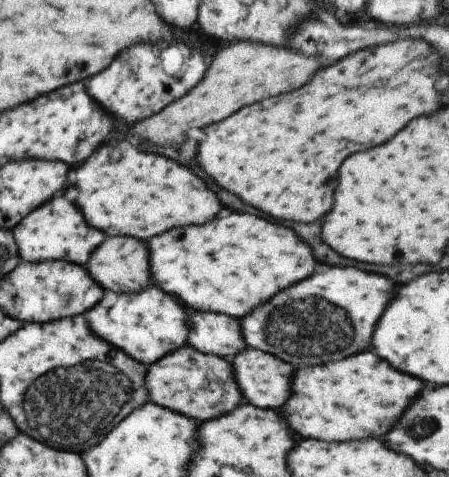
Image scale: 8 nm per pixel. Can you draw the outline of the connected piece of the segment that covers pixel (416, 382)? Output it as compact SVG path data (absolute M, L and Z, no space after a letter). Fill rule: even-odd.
M360 353L338 363L326 363L320 367L300 367L294 375L292 397L282 407L282 417L286 417L290 427L302 437L314 437L324 441L356 441L364 437L384 437L400 419L404 409L420 395L422 389L422 379L414 379L408 373L396 371L376 353Z

